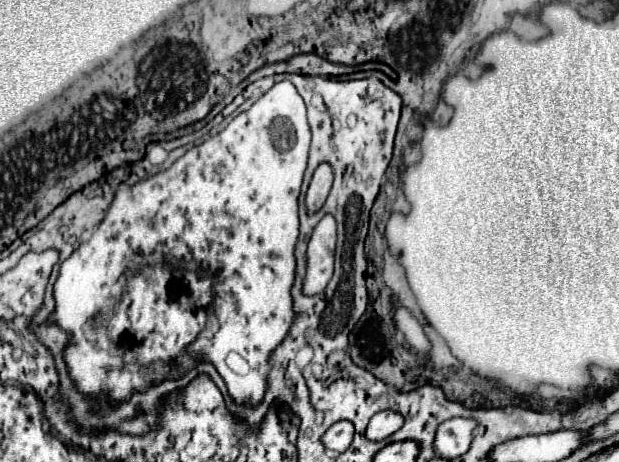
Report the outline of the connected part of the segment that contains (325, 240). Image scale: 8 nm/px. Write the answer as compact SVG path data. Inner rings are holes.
M325 215L307 247L307 275L303 283L303 293L317 295L323 293L331 275L333 275L333 255L335 255L335 241L337 241L337 221L333 215Z

